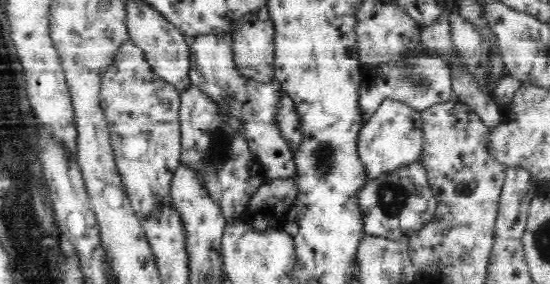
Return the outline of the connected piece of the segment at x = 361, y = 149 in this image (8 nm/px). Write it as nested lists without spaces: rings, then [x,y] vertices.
[[[386,98],[380,102],[374,115],[363,123],[357,135],[357,154],[367,181],[376,181],[384,175],[400,173],[416,163],[422,164],[424,147],[422,114],[408,104]]]

